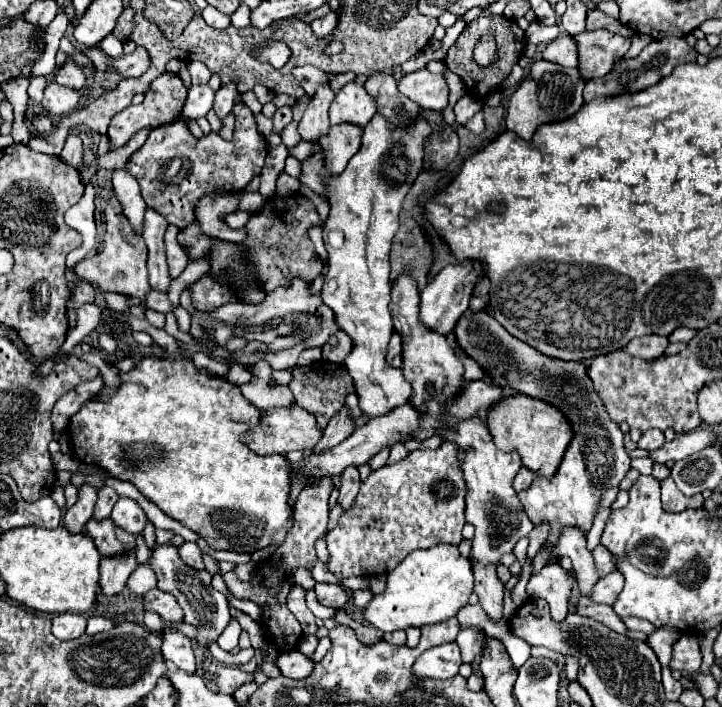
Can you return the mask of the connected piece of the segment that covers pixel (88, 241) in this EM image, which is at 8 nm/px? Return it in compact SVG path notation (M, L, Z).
M85 185L83 201L79 201L75 207L71 207L65 215L65 223L69 227L73 227L75 231L79 231L83 237L81 247L71 251L66 257L66 265L70 269L73 269L79 261L87 257L97 243L95 241L97 229L95 229L95 217L93 217L93 211L95 211L93 197L95 197L93 185Z

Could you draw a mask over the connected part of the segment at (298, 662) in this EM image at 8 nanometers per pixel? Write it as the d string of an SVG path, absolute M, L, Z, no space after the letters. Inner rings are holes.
M289 651L289 653L281 653L277 659L277 667L281 671L283 677L289 679L303 679L307 677L307 673L311 673L313 663L299 651Z

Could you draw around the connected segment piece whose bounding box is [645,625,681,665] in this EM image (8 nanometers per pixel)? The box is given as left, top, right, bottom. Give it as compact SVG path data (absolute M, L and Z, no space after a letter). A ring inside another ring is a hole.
M663 625L663 627L657 627L649 637L647 637L647 645L651 645L651 649L655 651L657 659L661 665L669 665L671 661L671 645L681 637L679 629L675 627L669 627L669 625Z

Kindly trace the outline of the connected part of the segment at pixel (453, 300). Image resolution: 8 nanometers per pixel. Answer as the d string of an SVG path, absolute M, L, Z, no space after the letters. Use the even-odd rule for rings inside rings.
M465 261L457 265L445 267L421 293L421 305L419 305L419 321L429 329L439 335L449 335L455 327L457 317L461 317L463 311L469 309L471 301L471 291L475 287L475 281L483 275L483 265Z

